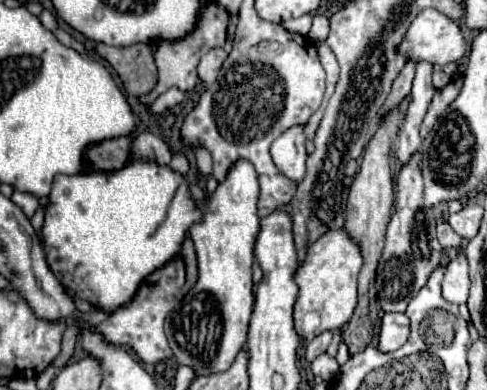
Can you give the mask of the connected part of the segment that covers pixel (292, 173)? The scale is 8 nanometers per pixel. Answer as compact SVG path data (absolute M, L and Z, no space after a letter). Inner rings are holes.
M294 126L286 130L278 140L272 144L272 158L278 170L288 176L292 182L300 182L306 176L306 136L302 126Z

